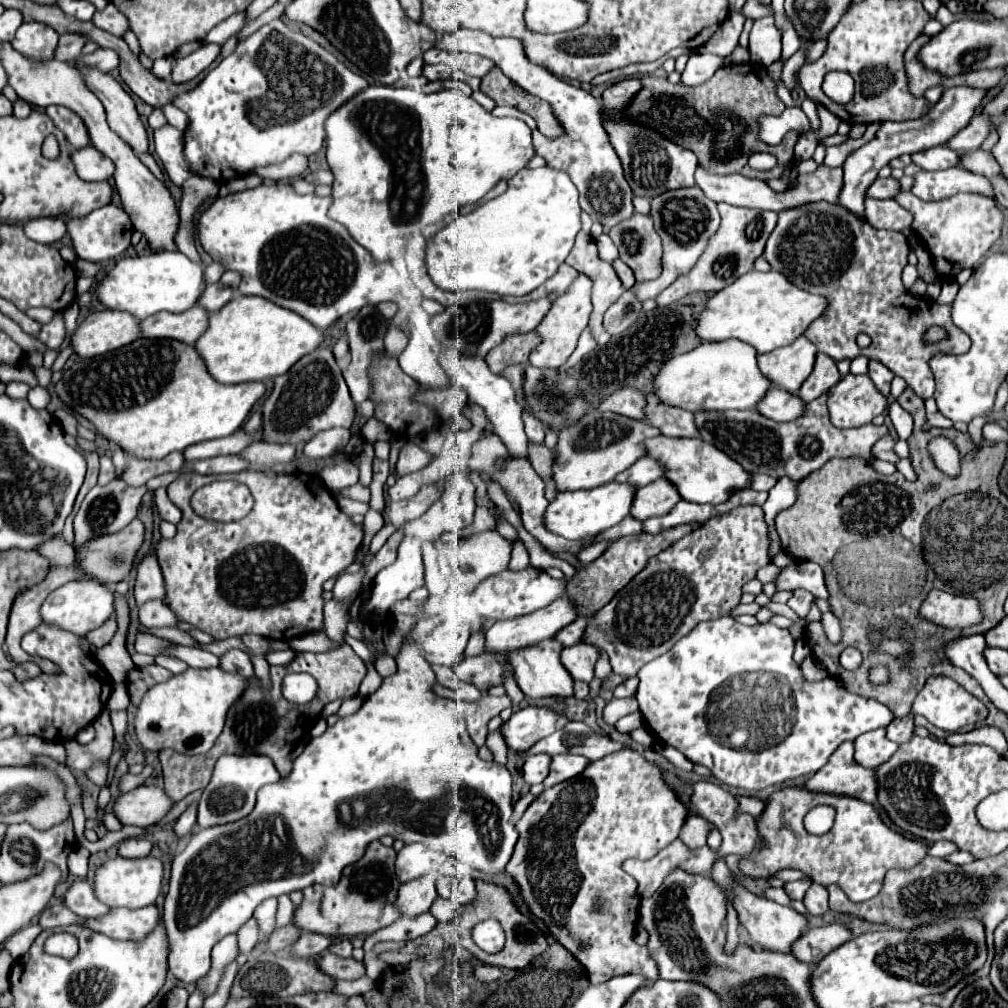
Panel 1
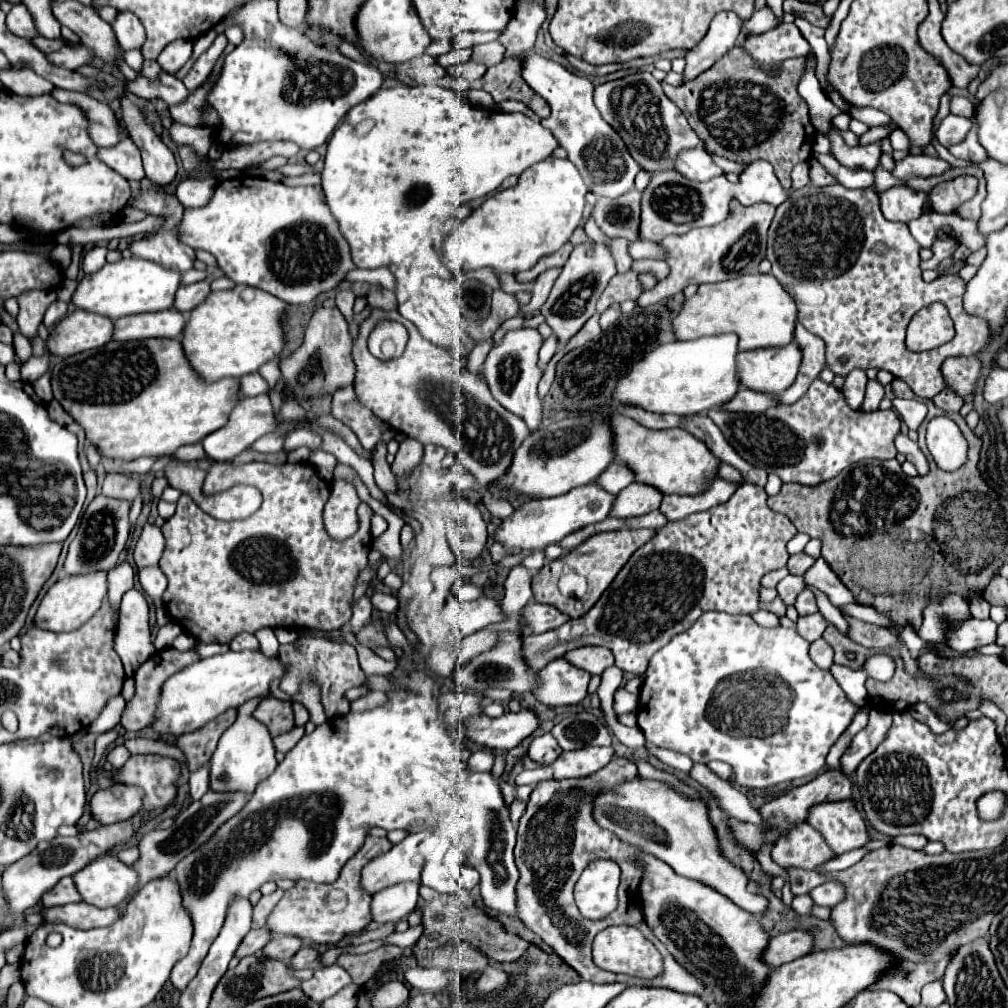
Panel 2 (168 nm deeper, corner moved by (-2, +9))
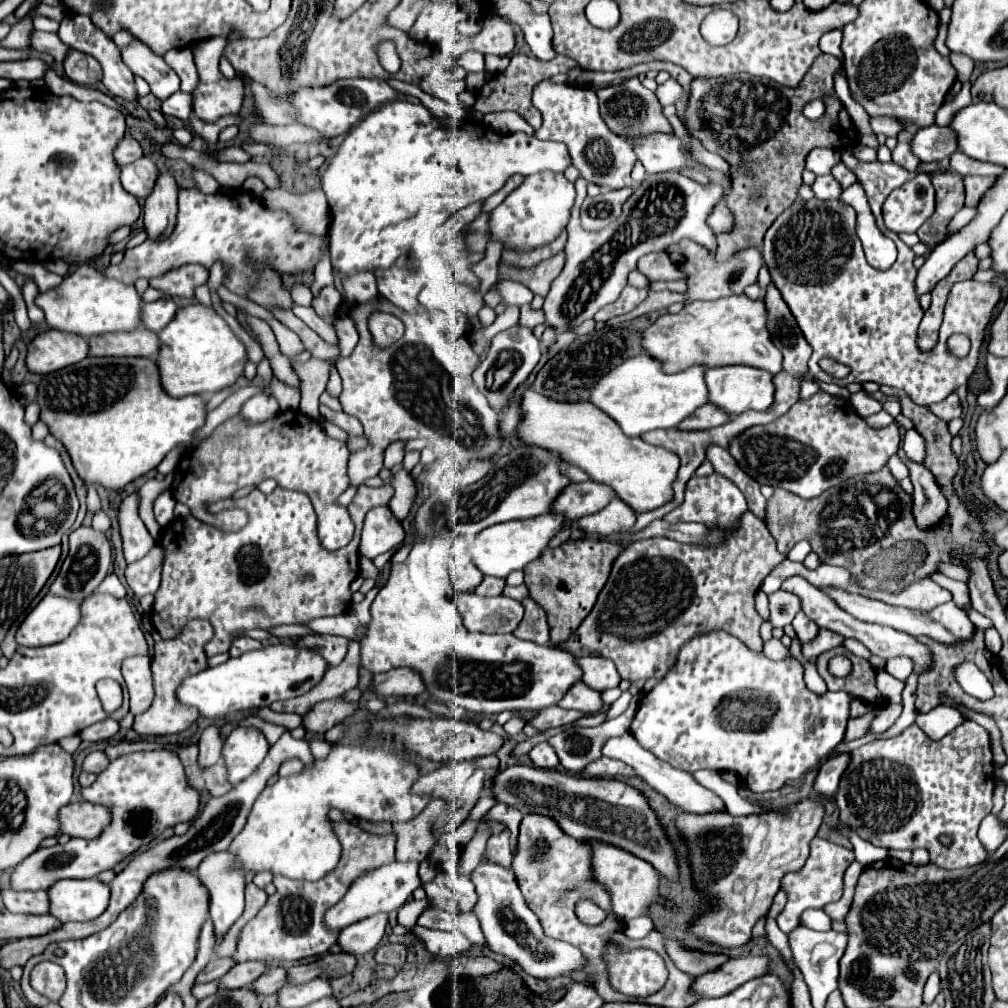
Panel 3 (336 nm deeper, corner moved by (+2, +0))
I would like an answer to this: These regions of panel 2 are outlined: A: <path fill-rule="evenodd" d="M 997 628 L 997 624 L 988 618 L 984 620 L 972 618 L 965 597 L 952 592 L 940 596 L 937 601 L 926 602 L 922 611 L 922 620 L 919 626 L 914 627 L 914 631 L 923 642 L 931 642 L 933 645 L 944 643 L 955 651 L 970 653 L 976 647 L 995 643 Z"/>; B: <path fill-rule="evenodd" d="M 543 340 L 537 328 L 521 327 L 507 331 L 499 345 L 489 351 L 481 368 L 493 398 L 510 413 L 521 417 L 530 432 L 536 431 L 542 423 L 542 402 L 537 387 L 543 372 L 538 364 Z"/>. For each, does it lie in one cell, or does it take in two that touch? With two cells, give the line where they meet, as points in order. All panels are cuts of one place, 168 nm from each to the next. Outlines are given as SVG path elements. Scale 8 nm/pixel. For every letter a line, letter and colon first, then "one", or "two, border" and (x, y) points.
A: two, border (971, 618), (965, 617), (957, 621), (948, 619), (944, 623), (943, 628), (944, 642)
B: one

